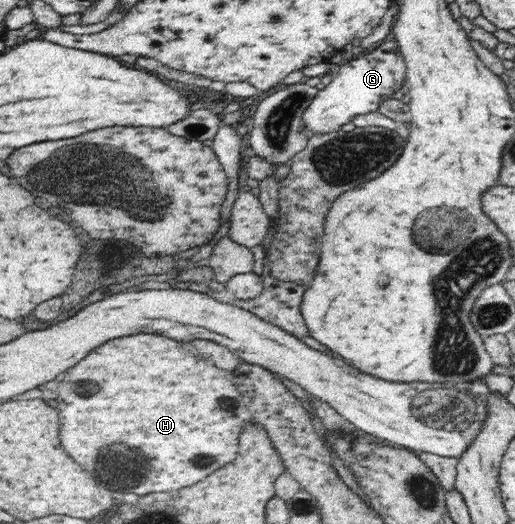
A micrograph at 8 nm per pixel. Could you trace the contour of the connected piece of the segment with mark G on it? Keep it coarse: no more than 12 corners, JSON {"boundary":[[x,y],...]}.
{"boundary":[[393,37],[333,71],[302,113],[309,134],[378,110],[405,84]]}

